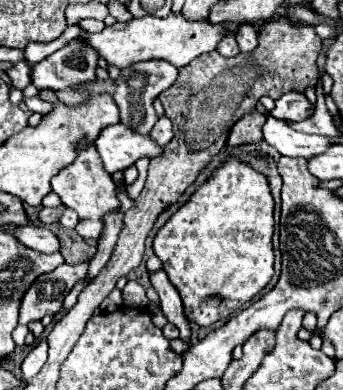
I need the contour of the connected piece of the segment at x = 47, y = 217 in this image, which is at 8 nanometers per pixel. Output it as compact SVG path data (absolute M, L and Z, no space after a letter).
M42 207L40 209L40 213L38 213L38 219L42 221L42 223L56 223L60 217L60 211L64 211L64 207L54 207L54 209L48 209L48 207Z

